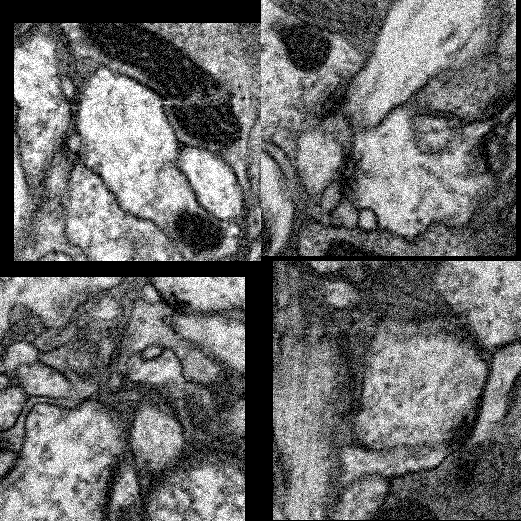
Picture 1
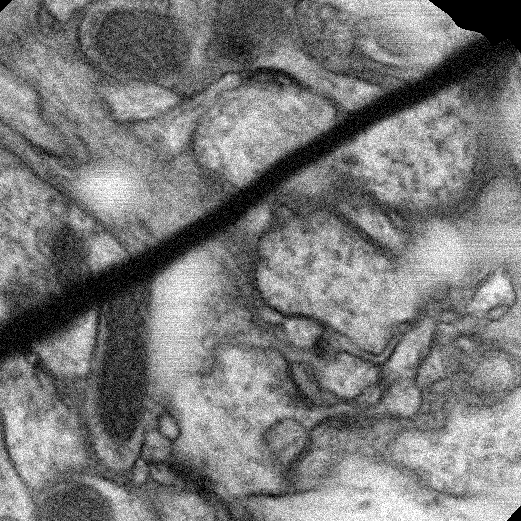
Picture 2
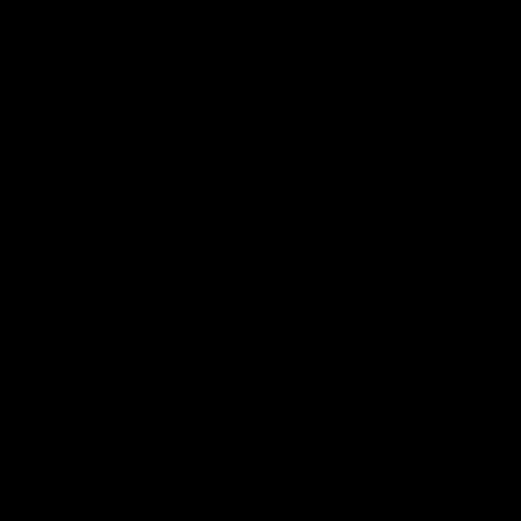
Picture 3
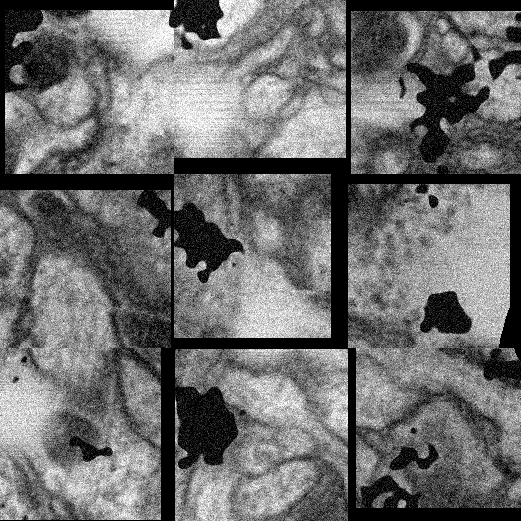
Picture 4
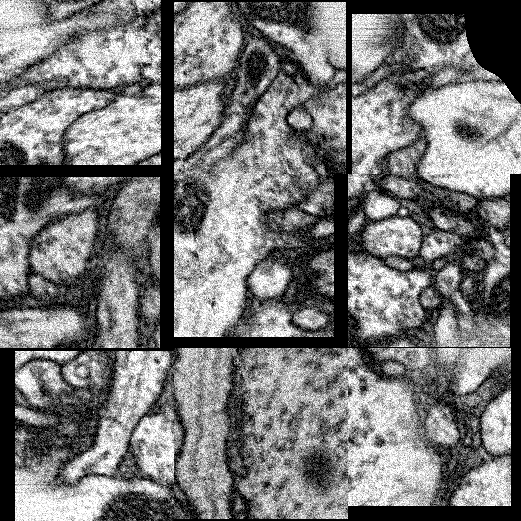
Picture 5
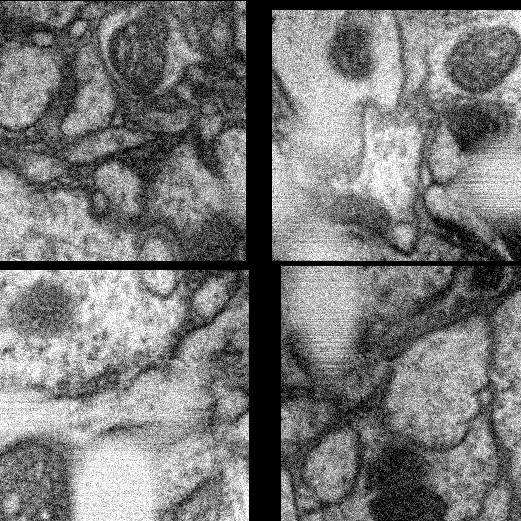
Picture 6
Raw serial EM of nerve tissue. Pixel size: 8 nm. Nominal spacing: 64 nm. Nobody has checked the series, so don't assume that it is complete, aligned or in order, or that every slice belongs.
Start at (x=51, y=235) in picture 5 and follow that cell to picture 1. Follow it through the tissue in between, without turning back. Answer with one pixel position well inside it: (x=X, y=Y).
(x=217, y=189)

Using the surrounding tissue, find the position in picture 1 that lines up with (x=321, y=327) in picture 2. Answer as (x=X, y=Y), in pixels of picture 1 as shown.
(x=13, y=455)

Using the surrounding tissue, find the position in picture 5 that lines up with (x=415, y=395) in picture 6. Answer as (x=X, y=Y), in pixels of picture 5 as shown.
(x=134, y=141)

